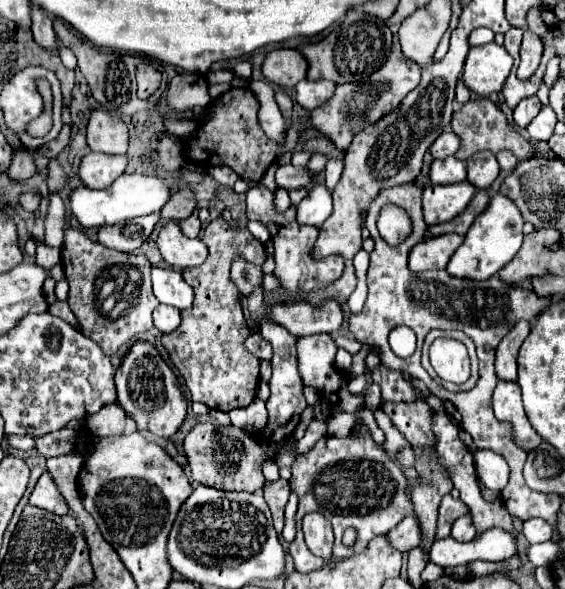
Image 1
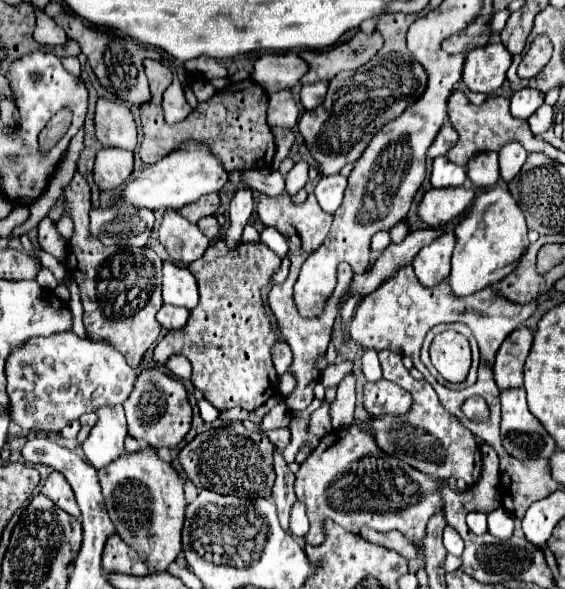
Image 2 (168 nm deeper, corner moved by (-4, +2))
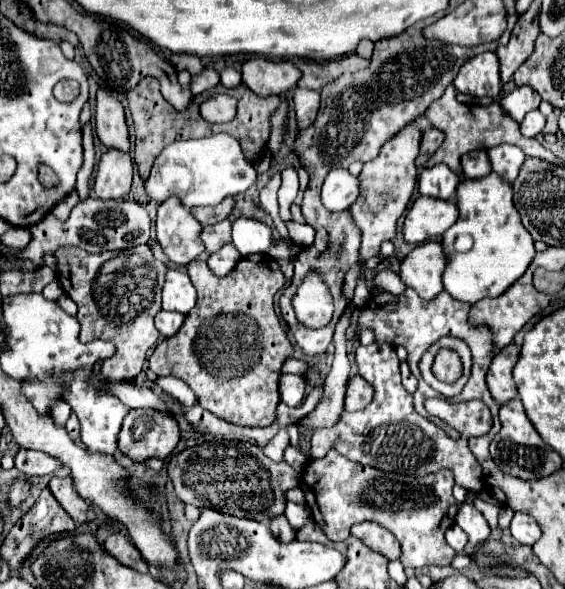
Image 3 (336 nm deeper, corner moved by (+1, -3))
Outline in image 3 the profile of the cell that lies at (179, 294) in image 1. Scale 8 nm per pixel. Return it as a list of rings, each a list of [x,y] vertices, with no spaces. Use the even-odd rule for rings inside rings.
[[[168,269],[162,287],[162,309],[188,313],[196,305],[196,289],[184,271]]]

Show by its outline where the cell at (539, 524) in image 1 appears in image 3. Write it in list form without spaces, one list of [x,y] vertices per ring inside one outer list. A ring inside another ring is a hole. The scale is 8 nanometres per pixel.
[[[518,511],[514,515],[514,519],[510,523],[510,531],[512,531],[512,537],[520,545],[532,545],[540,537],[540,527],[538,527],[536,519],[532,519],[528,513],[522,513],[522,511]]]

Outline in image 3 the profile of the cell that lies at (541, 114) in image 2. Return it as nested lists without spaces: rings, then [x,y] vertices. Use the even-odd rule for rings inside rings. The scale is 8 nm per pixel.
[[[536,109],[536,111],[530,111],[524,121],[520,123],[520,131],[524,137],[536,137],[542,133],[544,129],[544,123],[546,123],[546,117]]]

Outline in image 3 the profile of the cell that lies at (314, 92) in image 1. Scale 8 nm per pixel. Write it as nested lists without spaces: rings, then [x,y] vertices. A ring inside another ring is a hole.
[[[296,87],[296,91],[294,91],[294,111],[296,111],[296,123],[298,123],[300,131],[308,129],[316,121],[318,107],[320,107],[320,93]]]

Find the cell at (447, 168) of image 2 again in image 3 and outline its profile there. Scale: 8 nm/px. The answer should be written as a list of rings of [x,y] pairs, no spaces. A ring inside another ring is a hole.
[[[440,163],[430,169],[424,169],[418,177],[418,193],[424,197],[436,199],[452,199],[456,195],[456,185],[460,177],[448,169],[448,165]]]

